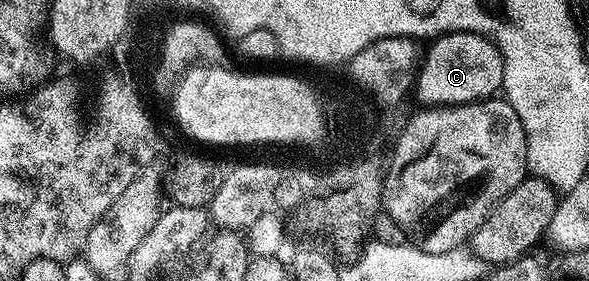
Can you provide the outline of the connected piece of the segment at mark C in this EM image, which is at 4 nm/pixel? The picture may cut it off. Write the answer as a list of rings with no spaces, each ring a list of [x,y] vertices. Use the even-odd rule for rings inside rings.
[[[449,32],[436,35],[428,44],[431,45],[424,56],[422,53],[413,80],[413,96],[415,92],[423,106],[453,108],[477,104],[480,100],[492,99],[502,89],[503,59],[499,47],[487,37],[476,32]]]

